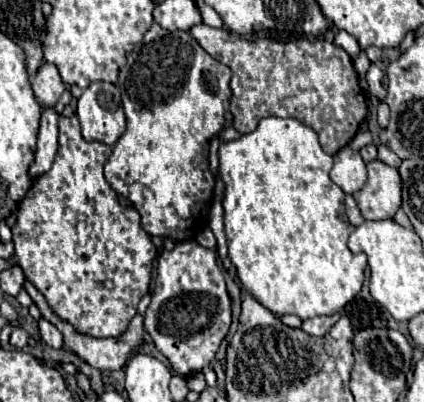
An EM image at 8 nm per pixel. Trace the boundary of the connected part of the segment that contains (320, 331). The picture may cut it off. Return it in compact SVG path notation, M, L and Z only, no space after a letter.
M338 313L332 315L332 317L314 317L314 319L308 319L308 321L302 321L300 329L308 335L316 335L316 337L324 337L328 333L328 329L338 321Z

